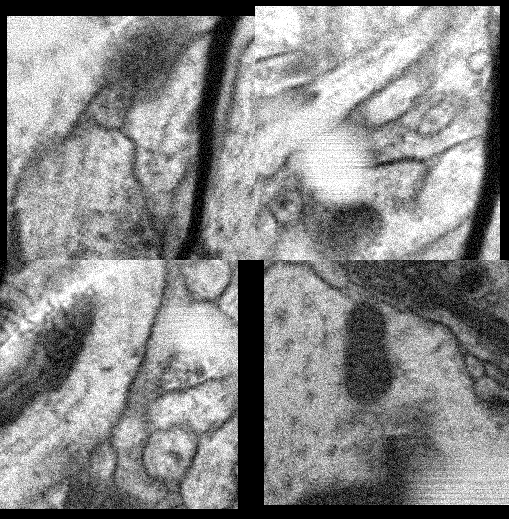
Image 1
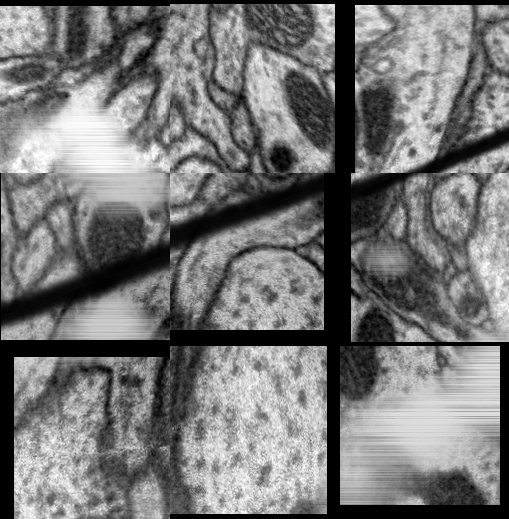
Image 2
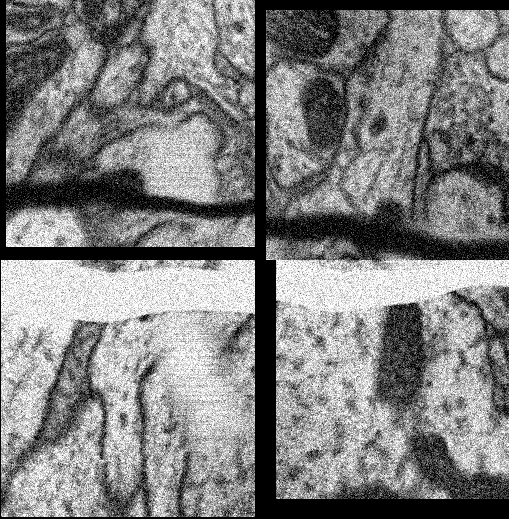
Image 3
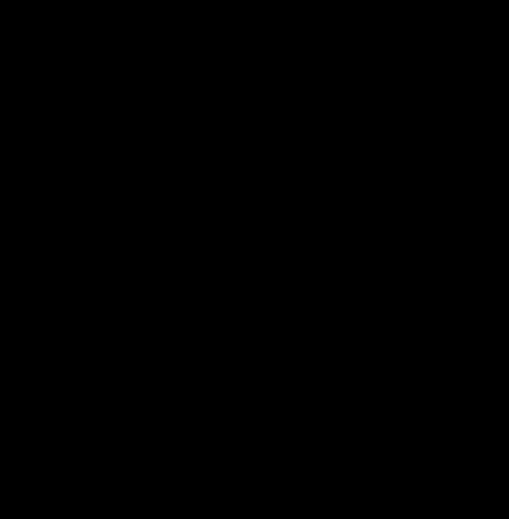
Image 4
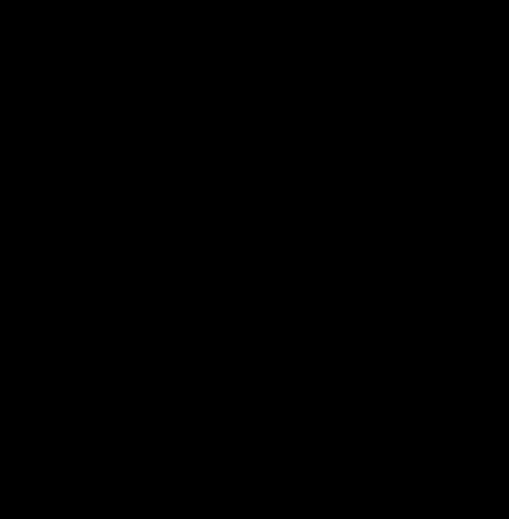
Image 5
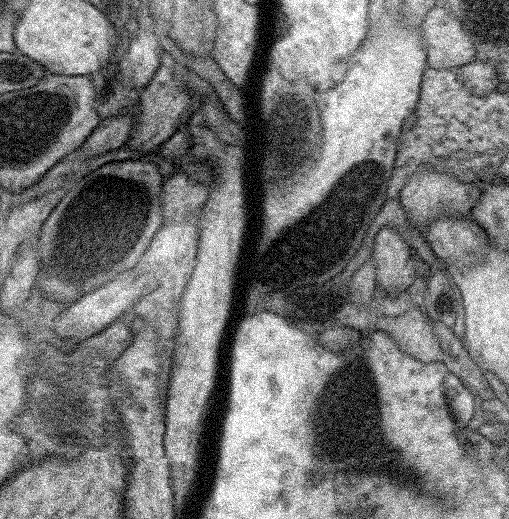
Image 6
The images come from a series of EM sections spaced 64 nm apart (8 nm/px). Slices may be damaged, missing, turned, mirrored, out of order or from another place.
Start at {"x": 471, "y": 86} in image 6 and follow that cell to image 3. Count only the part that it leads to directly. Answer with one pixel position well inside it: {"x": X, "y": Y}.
{"x": 508, "y": 58}

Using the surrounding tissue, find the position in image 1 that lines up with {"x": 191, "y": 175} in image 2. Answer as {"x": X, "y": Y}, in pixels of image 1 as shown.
{"x": 463, "y": 184}

